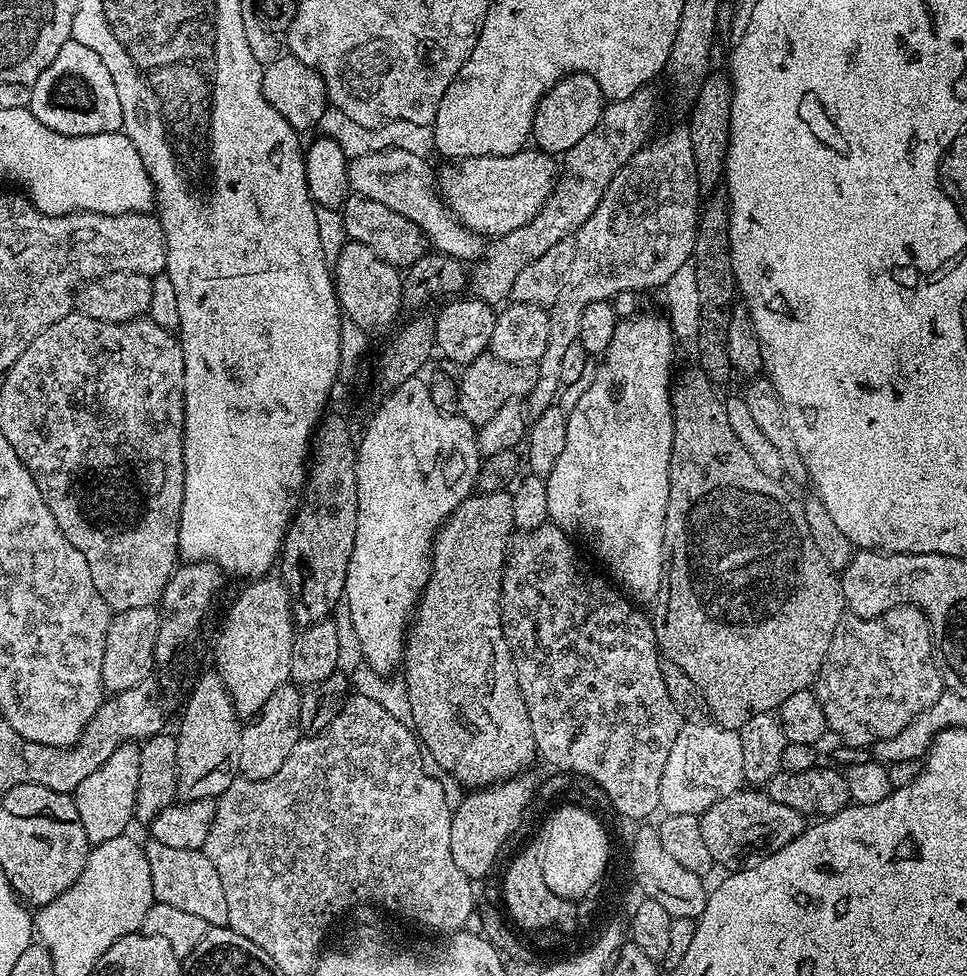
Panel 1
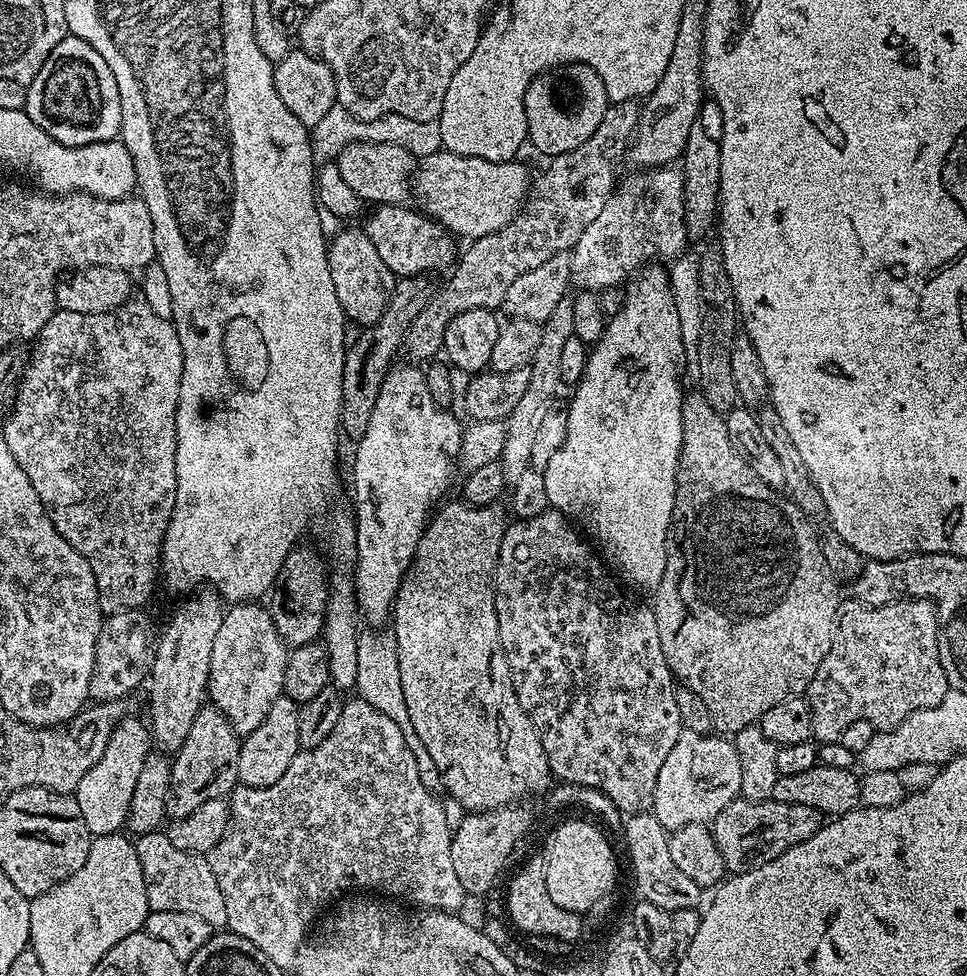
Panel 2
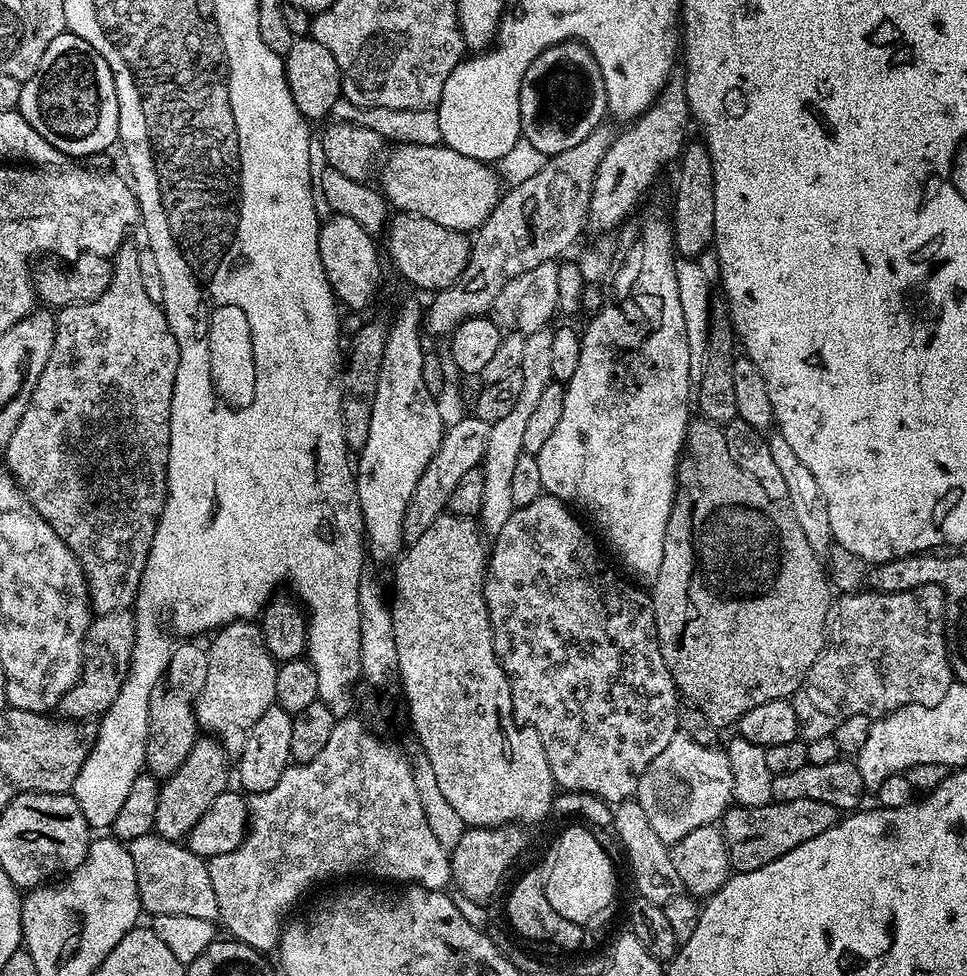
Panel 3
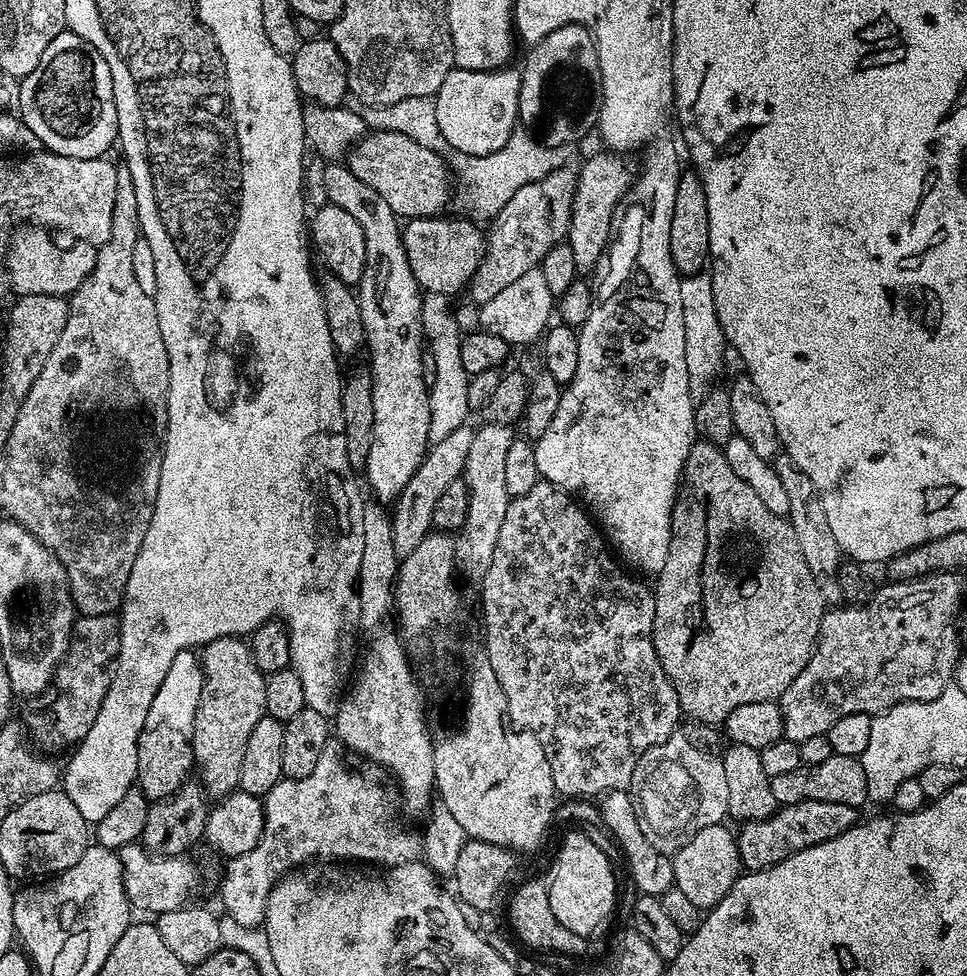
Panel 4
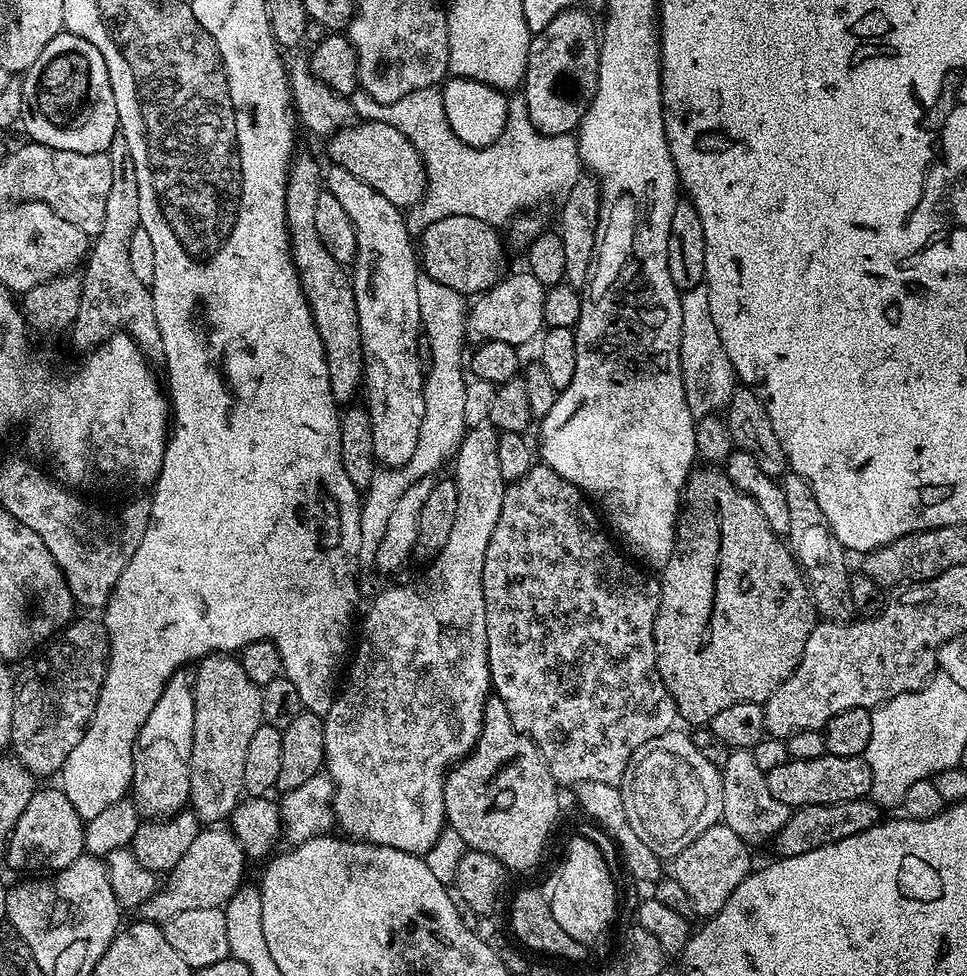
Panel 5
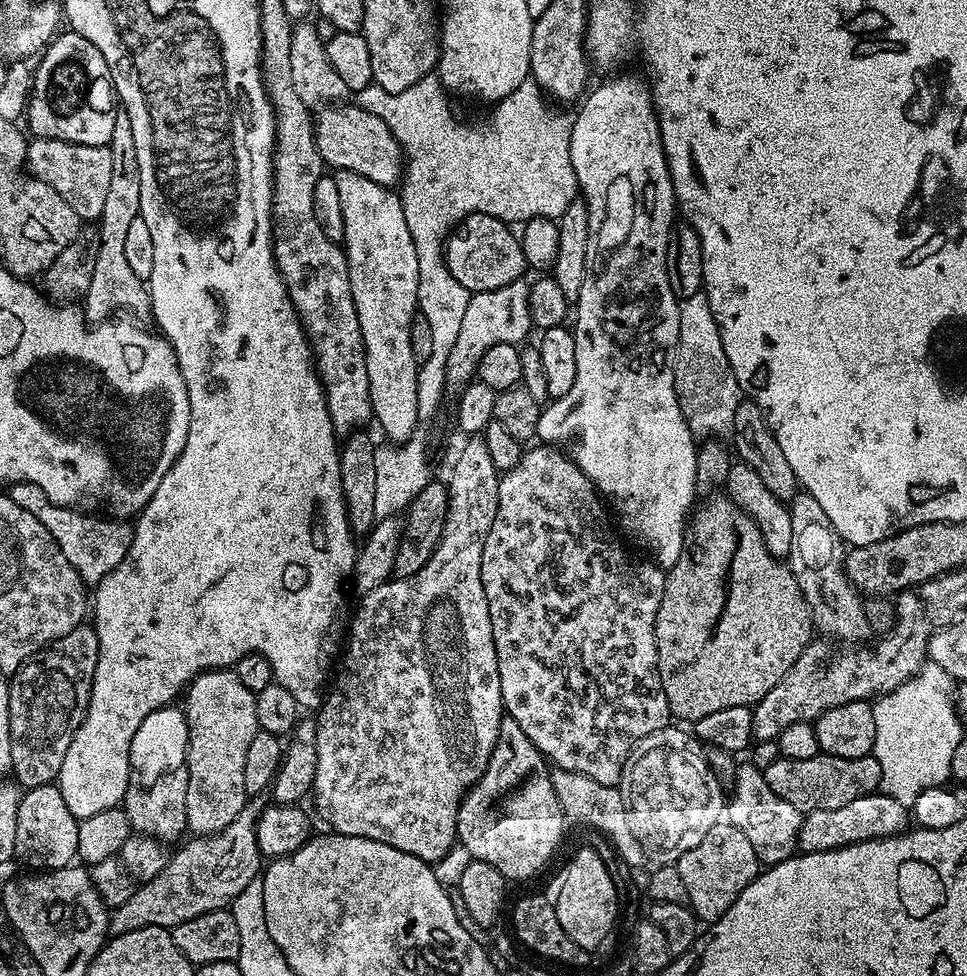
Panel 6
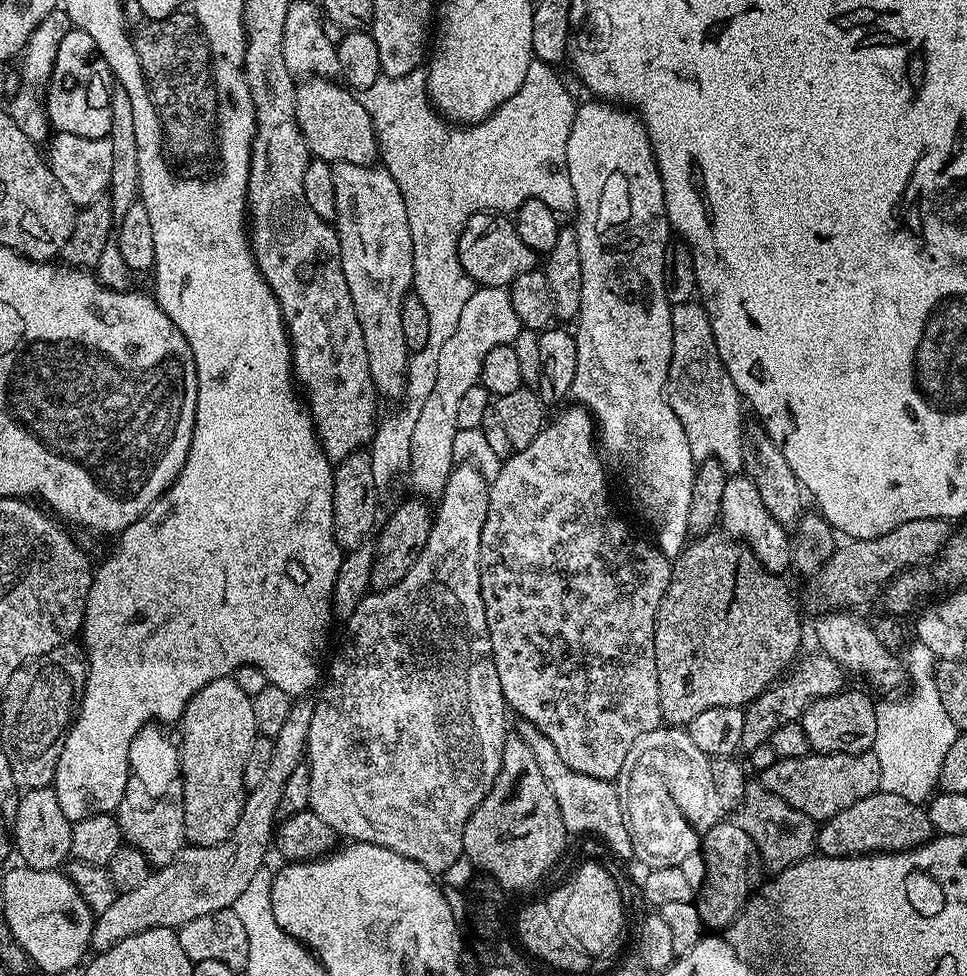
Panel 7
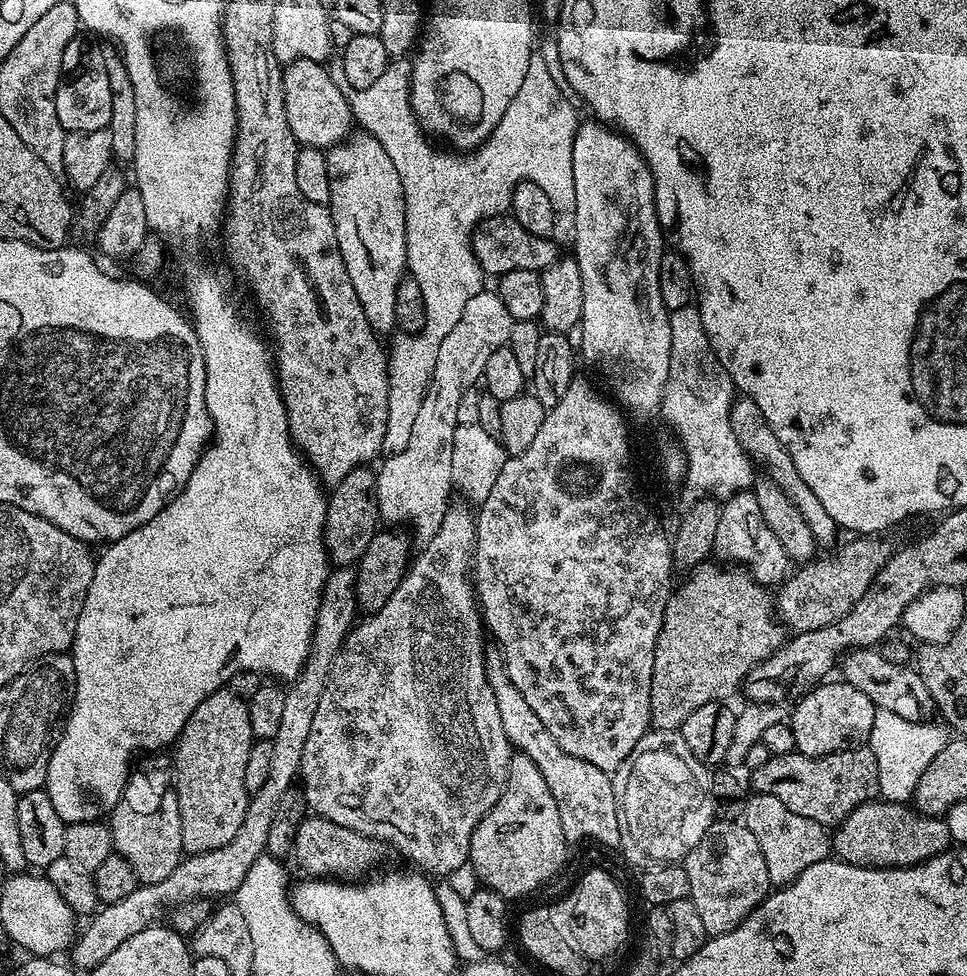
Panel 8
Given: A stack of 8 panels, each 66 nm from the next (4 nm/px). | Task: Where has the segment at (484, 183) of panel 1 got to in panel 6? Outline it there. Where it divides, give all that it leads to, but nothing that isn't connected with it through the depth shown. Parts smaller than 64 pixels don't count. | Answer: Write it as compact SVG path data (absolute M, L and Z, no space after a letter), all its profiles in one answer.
M355 103L347 104L325 107L315 117L318 154L322 154L329 169L362 174L362 178L370 178L370 182L395 189L404 175L404 153L400 151L400 144L394 138L390 126L386 126L378 114L367 112Z

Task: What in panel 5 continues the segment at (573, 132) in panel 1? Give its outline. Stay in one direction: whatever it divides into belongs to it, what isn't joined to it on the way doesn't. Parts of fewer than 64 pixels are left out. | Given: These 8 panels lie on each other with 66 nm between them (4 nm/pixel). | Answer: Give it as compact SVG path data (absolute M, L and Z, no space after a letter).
M579 6L562 10L550 22L533 35L527 51L527 68L522 85L522 95L527 102L530 120L540 133L547 136L573 133L574 129L591 109L597 92L597 72L600 69L598 24L592 21L593 13Z

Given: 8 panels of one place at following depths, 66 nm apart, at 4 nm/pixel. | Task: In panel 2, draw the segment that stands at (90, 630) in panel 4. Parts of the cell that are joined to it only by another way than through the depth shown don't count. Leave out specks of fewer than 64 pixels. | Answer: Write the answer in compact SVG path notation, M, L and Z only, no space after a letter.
M131 608L129 612L113 612L101 623L100 633L96 635L94 674L90 680L90 690L88 691L88 695L93 701L124 700L143 680L145 683L146 669L150 664L150 641L153 639L152 624L148 621L146 613L144 608Z

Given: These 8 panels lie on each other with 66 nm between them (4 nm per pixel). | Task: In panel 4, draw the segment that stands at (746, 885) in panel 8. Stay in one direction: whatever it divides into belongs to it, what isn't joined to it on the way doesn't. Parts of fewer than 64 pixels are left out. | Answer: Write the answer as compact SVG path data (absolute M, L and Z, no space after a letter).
M721 822L706 826L706 830L698 830L698 834L694 834L694 838L690 838L690 842L681 847L672 860L674 887L682 890L686 899L702 910L722 902L730 886L734 886L736 879L742 874L736 832L728 829L726 825L727 823Z

